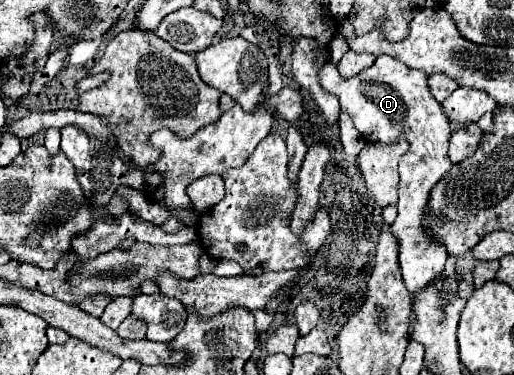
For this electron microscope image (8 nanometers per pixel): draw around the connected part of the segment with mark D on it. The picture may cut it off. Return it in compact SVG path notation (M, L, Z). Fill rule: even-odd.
M389 55L377 57L373 67L361 71L357 77L351 79L341 77L337 67L329 61L325 63L319 75L321 75L321 87L339 97L341 109L353 117L357 131L367 141L395 143L395 139L401 133L405 133L409 139L409 151L401 157L399 163L399 175L401 175L399 203L397 203L399 213L395 223L391 225L391 231L399 239L399 263L413 305L417 291L425 289L437 277L441 277L441 271L447 261L447 251L443 251L443 245L435 243L435 239L431 239L427 231L423 231L421 221L431 187L451 169L448 155L451 123L443 113L441 105L431 95L427 85L427 75L419 69L407 67L401 61L395 61Z

